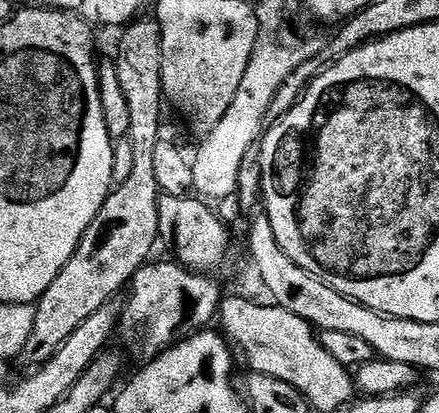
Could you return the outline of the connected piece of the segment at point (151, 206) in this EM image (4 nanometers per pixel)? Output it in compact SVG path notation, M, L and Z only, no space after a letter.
M135 19L121 30L122 46L118 49L116 64L120 87L128 102L128 140L132 147L132 172L128 179L117 182L111 188L106 201L96 211L96 219L88 223L72 259L52 279L52 287L34 305L36 323L32 323L32 335L24 343L21 364L37 367L64 347L64 342L88 315L96 315L118 292L127 288L128 282L140 266L151 260L154 244L159 244L158 199L160 190L153 171L153 156L160 140L158 128L162 125L162 36L157 20Z

